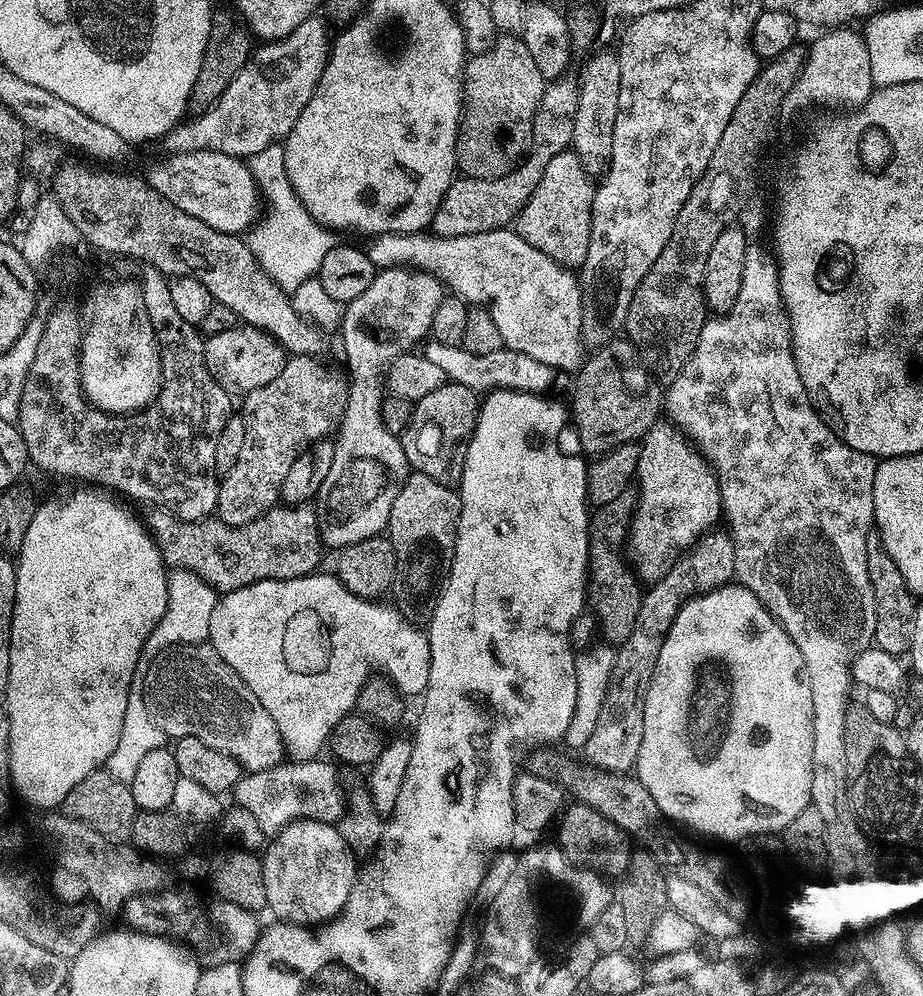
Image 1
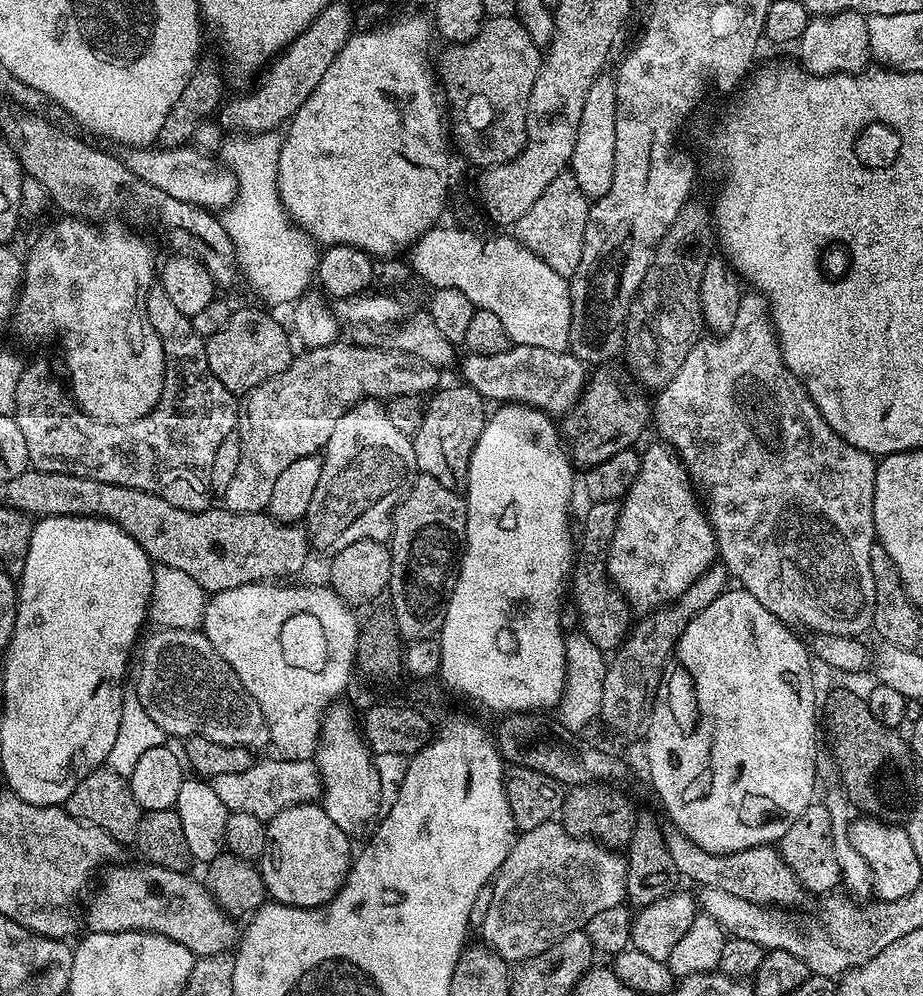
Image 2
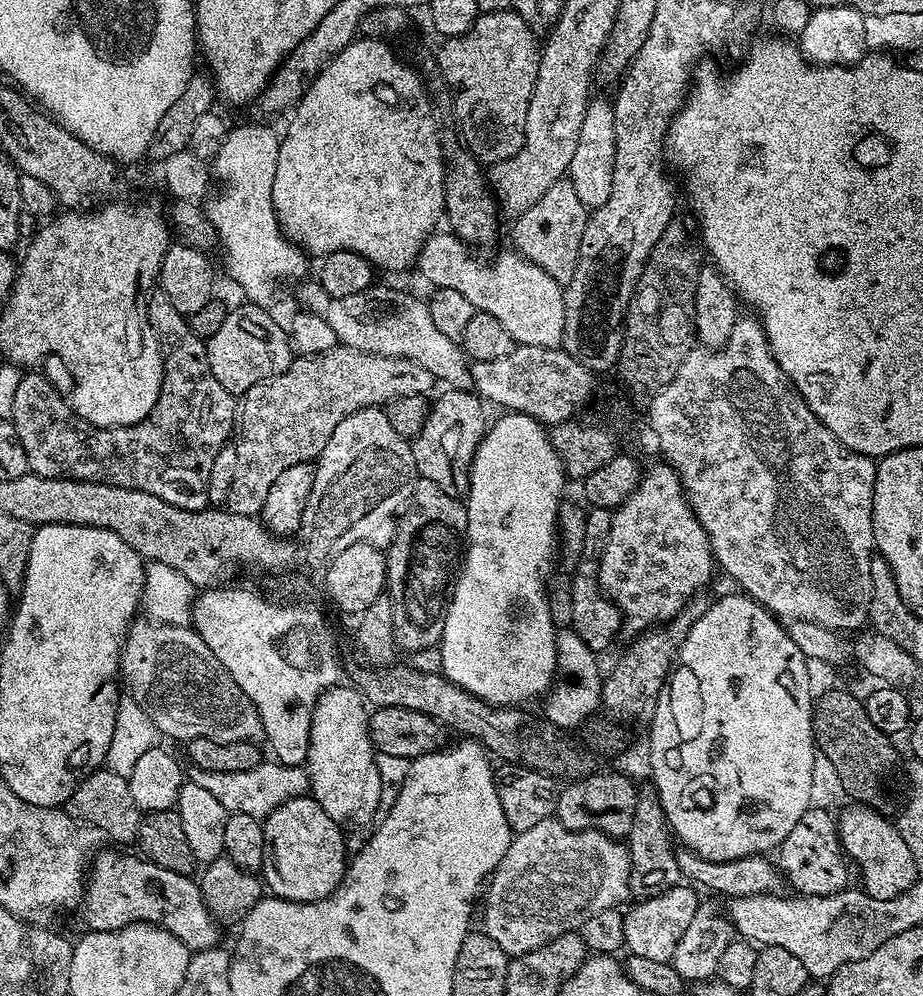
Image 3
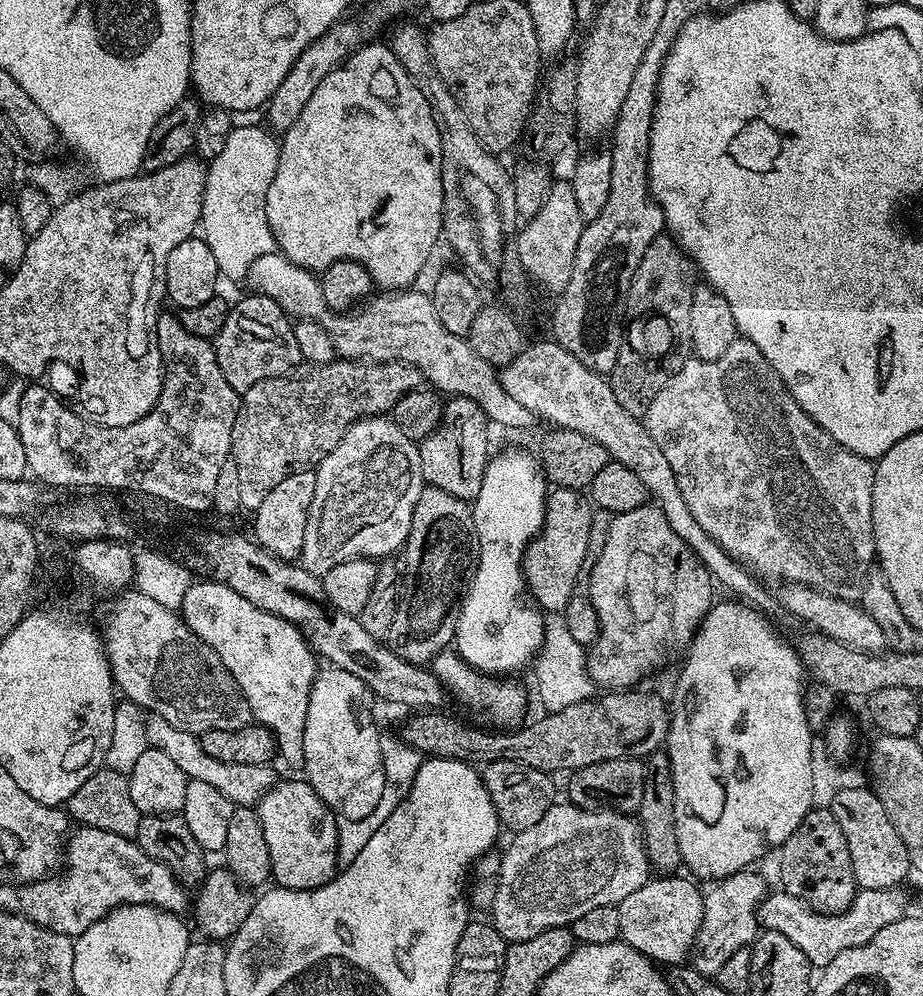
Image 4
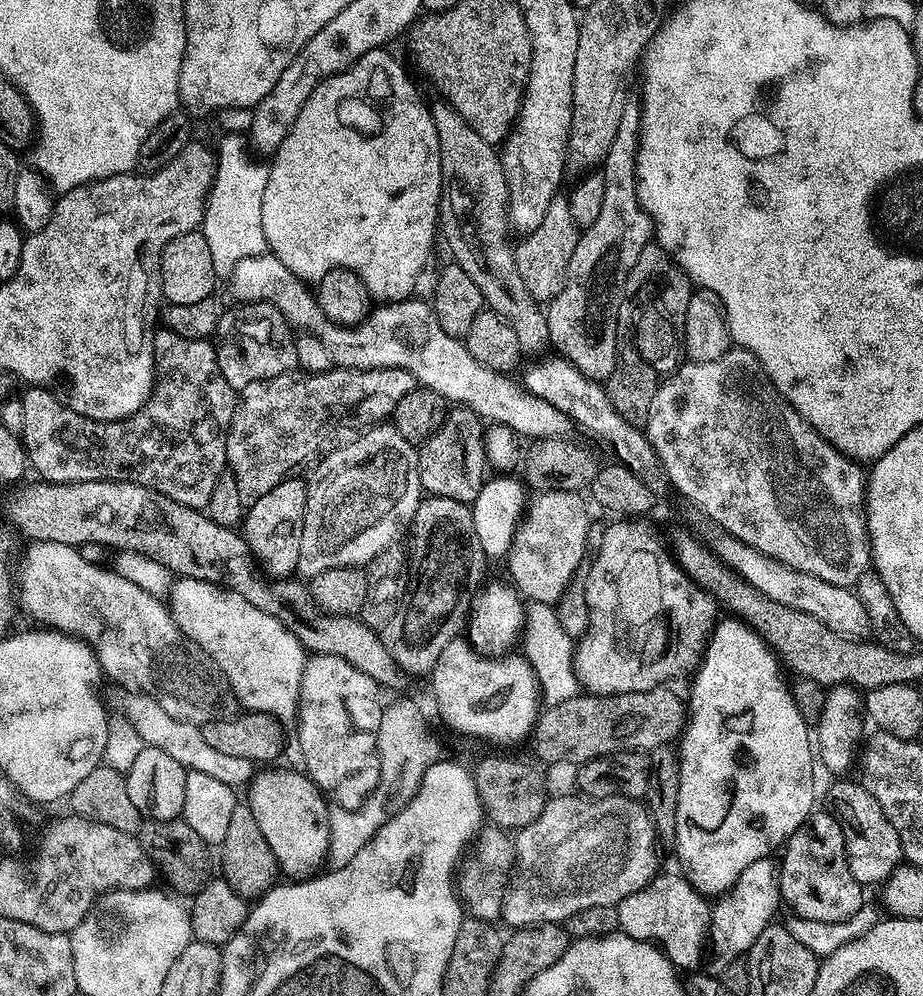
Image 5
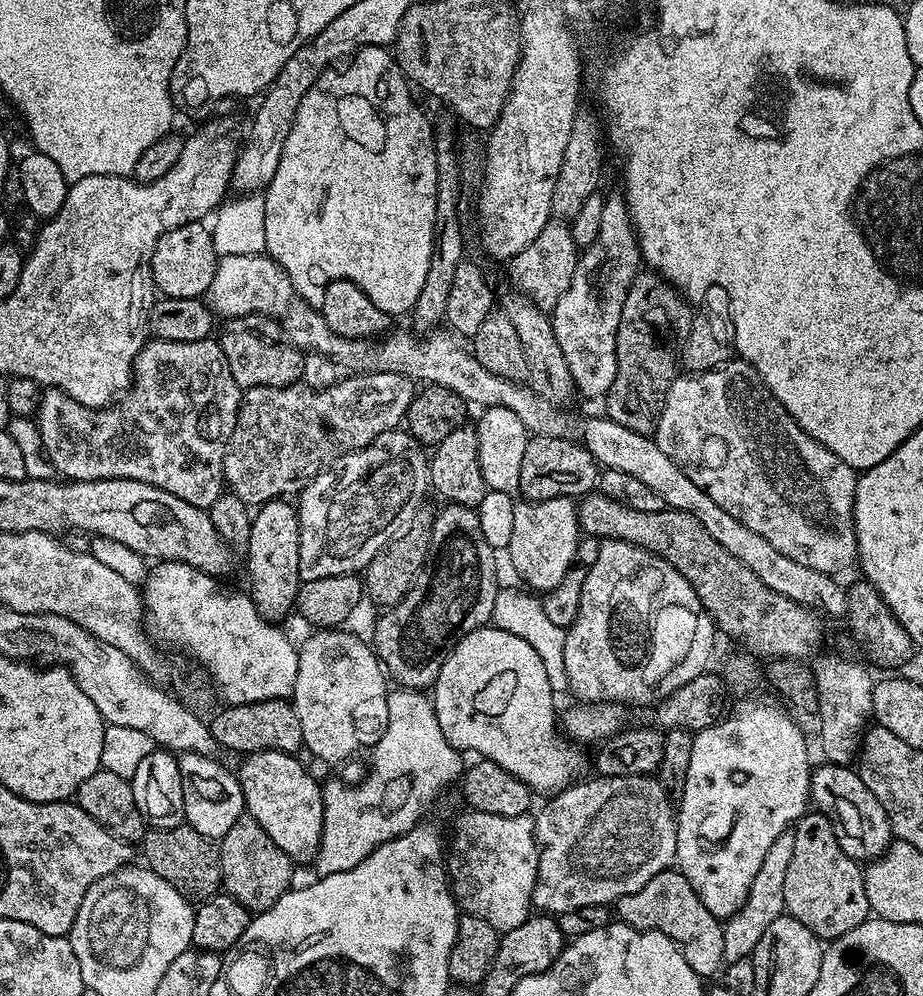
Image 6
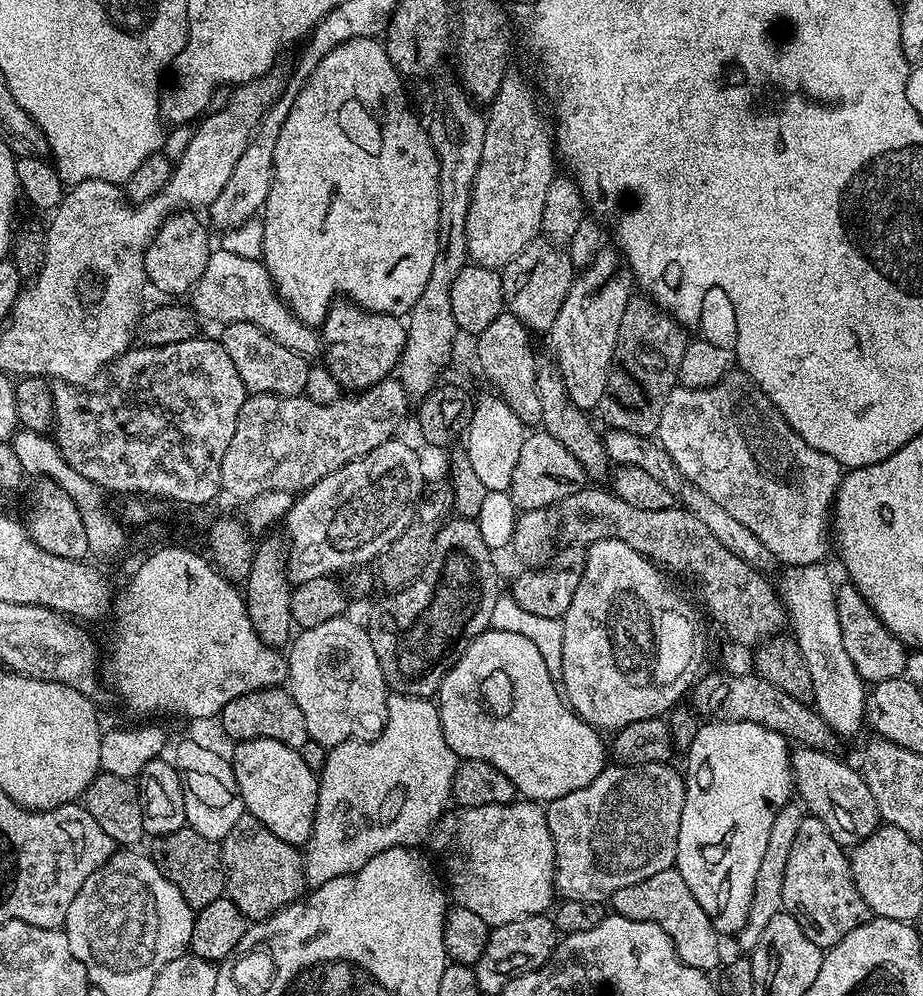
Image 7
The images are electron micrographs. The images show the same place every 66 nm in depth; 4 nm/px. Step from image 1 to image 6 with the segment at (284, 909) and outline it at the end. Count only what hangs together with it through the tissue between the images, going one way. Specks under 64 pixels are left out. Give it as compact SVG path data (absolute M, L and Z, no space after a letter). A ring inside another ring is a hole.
M266 750L243 757L244 765L238 768L238 779L244 795L247 815L256 819L258 826L270 834L278 850L286 850L293 865L311 865L316 859L322 830L326 797L320 793L320 784L304 769L304 764L293 753Z

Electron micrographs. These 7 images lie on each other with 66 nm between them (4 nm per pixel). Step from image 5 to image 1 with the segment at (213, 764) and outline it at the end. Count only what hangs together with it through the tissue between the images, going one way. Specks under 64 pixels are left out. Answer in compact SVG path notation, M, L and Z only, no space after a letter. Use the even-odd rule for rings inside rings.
M324 758L302 760L299 762L281 762L261 772L248 772L241 775L234 789L235 803L239 807L250 810L262 826L265 837L271 838L281 832L290 822L295 820L321 820L327 824L336 824L346 811L346 796L340 793L340 780L336 777L335 763L327 764Z

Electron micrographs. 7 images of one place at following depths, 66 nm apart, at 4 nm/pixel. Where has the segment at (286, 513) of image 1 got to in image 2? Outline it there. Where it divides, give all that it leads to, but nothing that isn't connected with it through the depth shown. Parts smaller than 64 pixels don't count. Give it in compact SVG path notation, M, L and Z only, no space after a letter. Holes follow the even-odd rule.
M33 467L18 474L18 478L3 481L2 488L7 503L33 518L99 516L114 521L146 550L153 562L190 574L205 594L234 590L234 586L287 581L287 576L296 576L303 570L310 553L304 526L275 520L267 511L229 512L223 506L209 506L203 512L187 512L146 490L94 482L94 478L78 478L74 474L39 472Z

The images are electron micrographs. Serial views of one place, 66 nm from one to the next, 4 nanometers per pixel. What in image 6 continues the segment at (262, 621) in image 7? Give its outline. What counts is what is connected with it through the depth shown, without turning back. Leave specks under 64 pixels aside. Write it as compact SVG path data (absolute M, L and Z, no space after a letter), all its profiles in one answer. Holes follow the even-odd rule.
M277 498L268 500L259 505L258 511L251 517L252 529L246 547L248 554L248 576L252 579L250 595L256 604L256 613L263 620L281 622L288 615L293 615L296 607L296 595L300 593L301 578L299 576L298 562L300 561L300 513L291 499Z

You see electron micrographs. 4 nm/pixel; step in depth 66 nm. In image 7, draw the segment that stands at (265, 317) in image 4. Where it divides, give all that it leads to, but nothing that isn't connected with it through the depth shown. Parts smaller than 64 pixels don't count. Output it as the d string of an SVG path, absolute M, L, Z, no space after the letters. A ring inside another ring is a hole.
M250 322L226 324L223 325L222 331L224 333L218 336L218 342L226 350L226 354L230 354L230 362L234 362L234 370L238 370L249 393L271 396L298 396L303 393L310 367L305 357L282 346Z

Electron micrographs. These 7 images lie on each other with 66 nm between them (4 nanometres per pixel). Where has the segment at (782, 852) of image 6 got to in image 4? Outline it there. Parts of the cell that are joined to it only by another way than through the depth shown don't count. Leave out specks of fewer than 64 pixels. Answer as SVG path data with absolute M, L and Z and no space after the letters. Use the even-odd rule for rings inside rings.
M751 867L743 868L724 880L713 883L704 897L702 926L696 935L696 946L690 957L698 974L715 978L722 965L734 953L749 947L758 935L758 913L760 904L769 895L770 887L760 872L752 872Z

